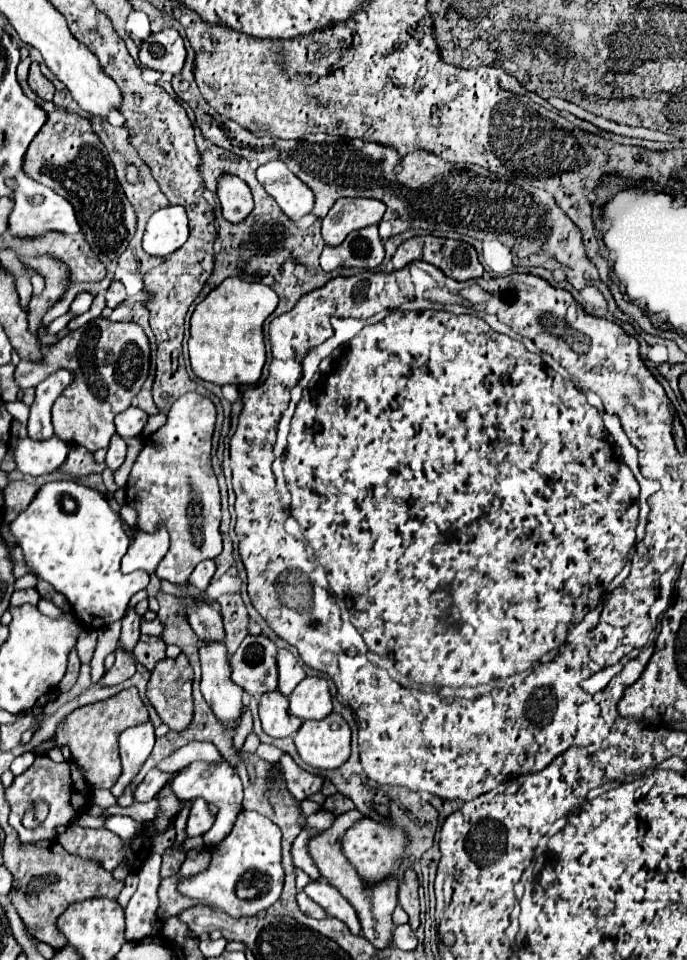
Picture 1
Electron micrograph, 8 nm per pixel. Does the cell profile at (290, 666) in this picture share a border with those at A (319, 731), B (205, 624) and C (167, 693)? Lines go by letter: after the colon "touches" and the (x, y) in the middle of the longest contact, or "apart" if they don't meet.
A: apart
B: apart
C: apart

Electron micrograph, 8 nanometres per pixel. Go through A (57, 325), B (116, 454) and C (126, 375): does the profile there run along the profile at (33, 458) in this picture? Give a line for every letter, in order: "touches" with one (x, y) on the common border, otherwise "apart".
A: apart
B: apart
C: touches (62, 439)

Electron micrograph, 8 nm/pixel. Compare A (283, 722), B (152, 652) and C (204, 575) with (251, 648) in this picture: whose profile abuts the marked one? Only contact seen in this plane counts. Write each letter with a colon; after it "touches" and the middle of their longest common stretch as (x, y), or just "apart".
A: touches (267, 692)
B: apart
C: apart

